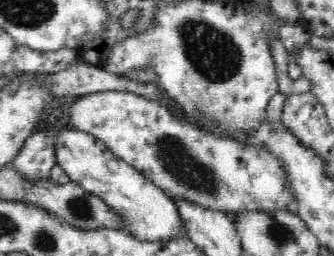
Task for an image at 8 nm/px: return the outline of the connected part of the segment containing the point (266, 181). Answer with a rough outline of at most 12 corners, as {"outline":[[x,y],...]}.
{"outline":[[126,91],[72,99],[87,132],[172,198],[296,210],[269,150]]}

